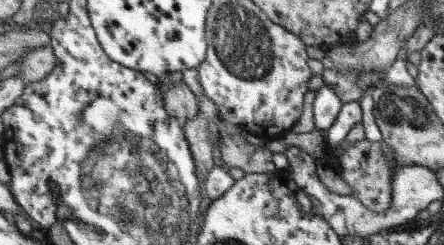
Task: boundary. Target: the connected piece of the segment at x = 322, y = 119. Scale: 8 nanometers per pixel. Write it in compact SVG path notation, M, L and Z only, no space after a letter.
M324 84L315 91L316 96L313 103L315 129L329 130L343 108L343 99L329 85Z

